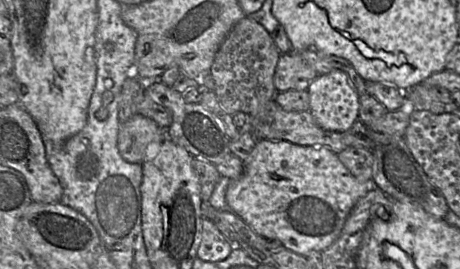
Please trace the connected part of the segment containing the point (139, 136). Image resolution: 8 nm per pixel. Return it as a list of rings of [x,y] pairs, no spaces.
[[[135,114],[128,121],[120,123],[117,148],[126,162],[142,165],[148,145],[162,142],[165,138],[167,138],[165,130],[161,129],[154,120]]]

